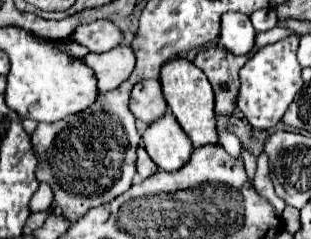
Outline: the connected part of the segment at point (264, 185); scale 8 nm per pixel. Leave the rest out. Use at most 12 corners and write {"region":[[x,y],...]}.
{"region":[[258,155],[254,187],[278,209],[286,203],[274,193],[268,155]]}

